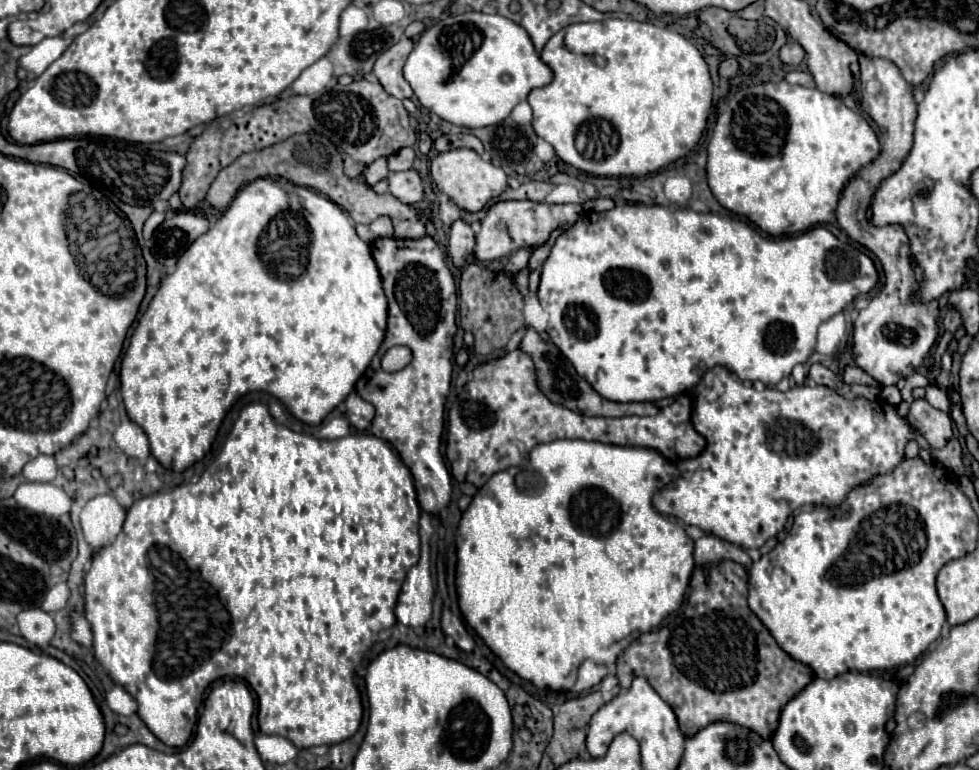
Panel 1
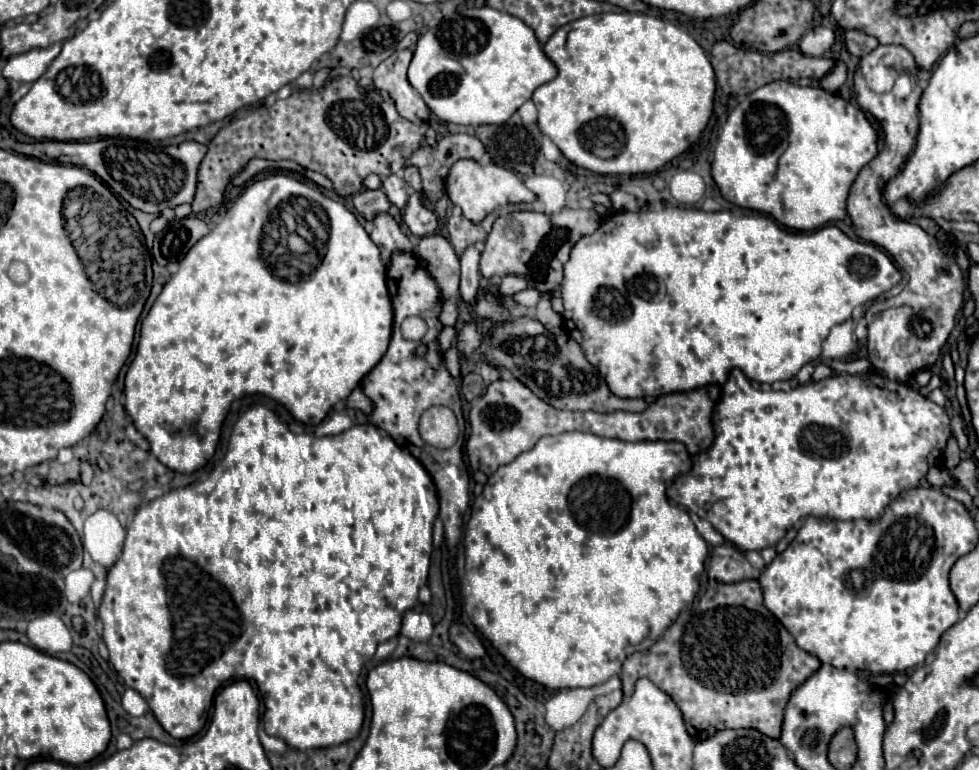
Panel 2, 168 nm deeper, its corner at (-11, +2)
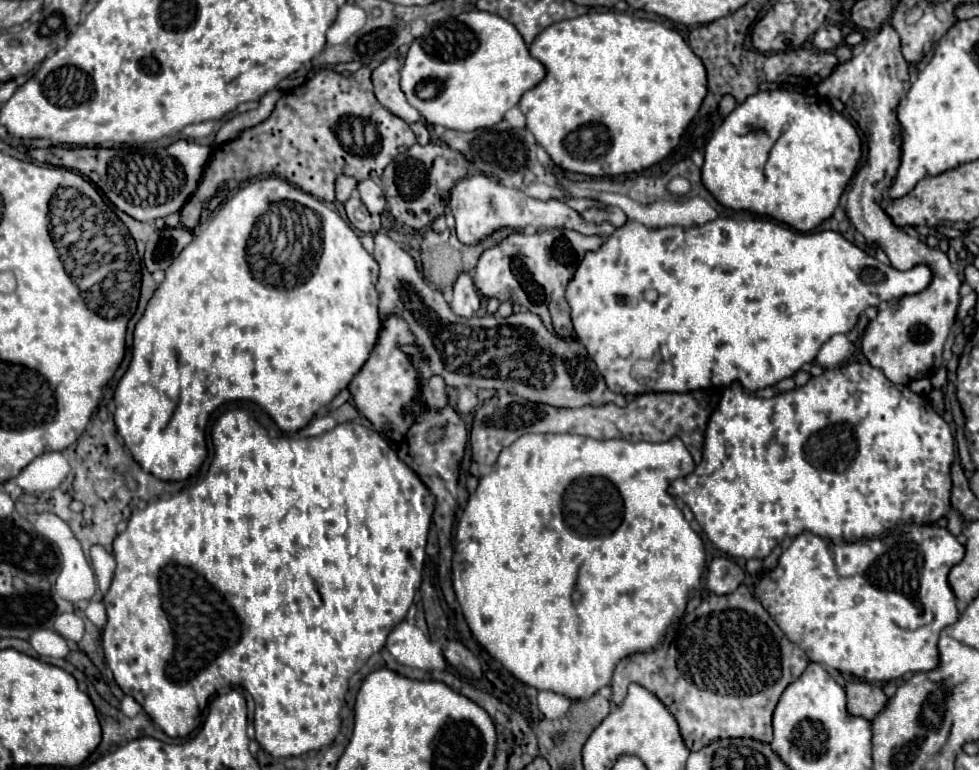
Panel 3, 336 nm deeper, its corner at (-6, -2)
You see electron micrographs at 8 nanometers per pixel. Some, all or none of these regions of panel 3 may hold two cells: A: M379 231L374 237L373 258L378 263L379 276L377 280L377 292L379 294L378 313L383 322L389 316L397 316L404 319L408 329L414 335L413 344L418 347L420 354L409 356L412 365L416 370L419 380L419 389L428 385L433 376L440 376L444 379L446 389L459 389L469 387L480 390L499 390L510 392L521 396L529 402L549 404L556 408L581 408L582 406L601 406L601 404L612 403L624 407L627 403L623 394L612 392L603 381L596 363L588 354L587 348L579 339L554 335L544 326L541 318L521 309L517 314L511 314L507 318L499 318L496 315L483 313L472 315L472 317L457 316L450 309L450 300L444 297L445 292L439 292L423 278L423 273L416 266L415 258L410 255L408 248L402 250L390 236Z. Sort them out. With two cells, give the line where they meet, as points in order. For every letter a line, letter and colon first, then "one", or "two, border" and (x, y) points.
A: one

